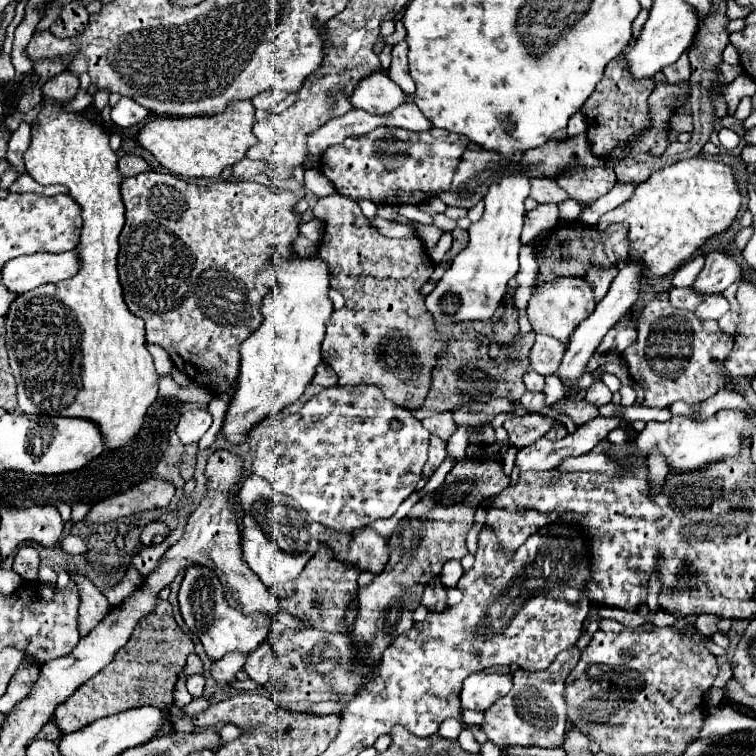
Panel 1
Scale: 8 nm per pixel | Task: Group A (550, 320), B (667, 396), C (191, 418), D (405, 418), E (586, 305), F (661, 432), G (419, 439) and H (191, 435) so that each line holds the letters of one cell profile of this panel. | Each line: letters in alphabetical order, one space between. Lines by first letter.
A E
B
C H
D G
F

